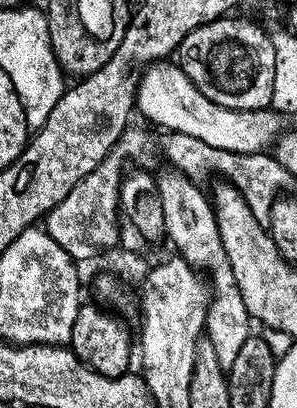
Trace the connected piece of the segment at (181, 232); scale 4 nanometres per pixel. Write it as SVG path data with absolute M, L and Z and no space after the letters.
M166 170L158 173L159 193L161 194L161 210L165 210L165 236L175 243L178 255L196 270L207 268L211 301L207 307L207 327L205 339L213 346L213 354L217 362L230 370L237 359L237 353L245 343L245 338L252 335L253 321L245 310L245 302L241 299L241 290L237 290L237 282L233 282L233 266L229 266L229 258L225 254L225 246L221 244L221 234L217 230L215 209L206 191L202 192L196 181L189 179L184 172Z

